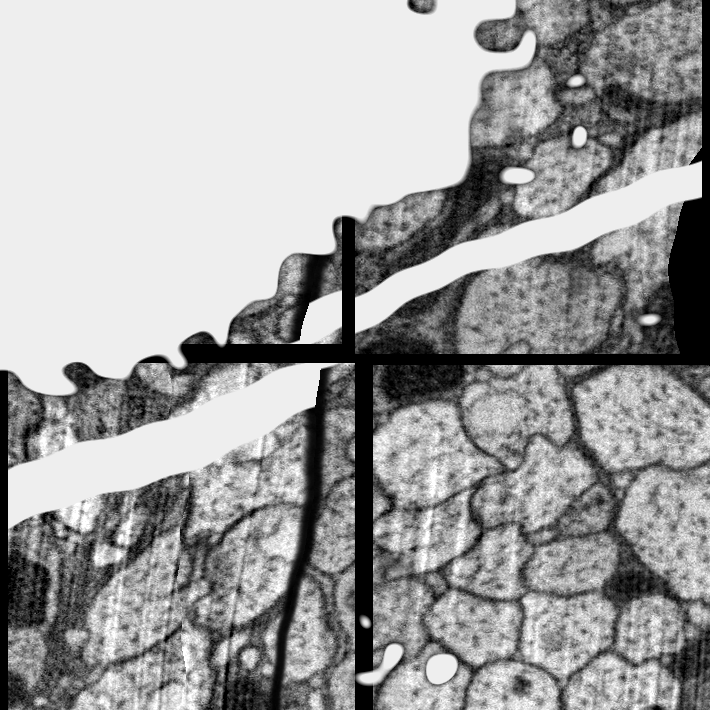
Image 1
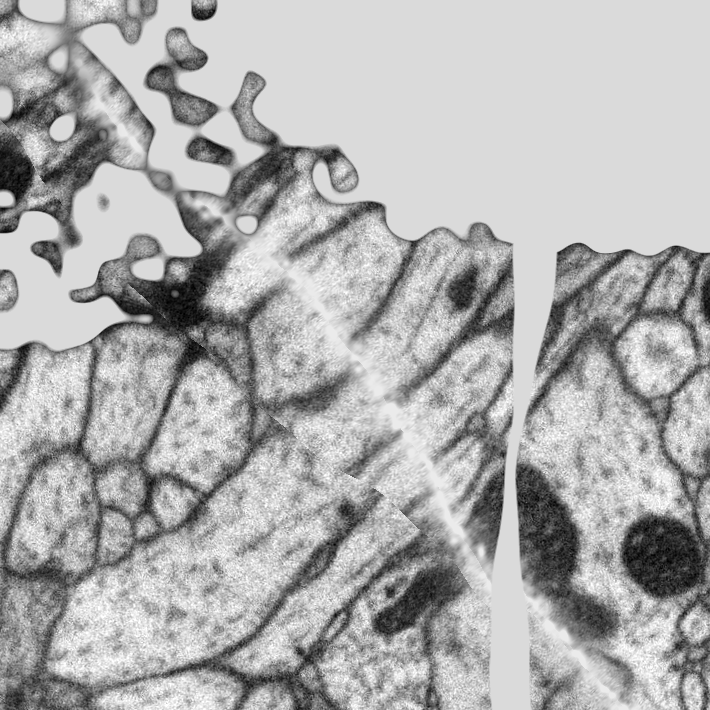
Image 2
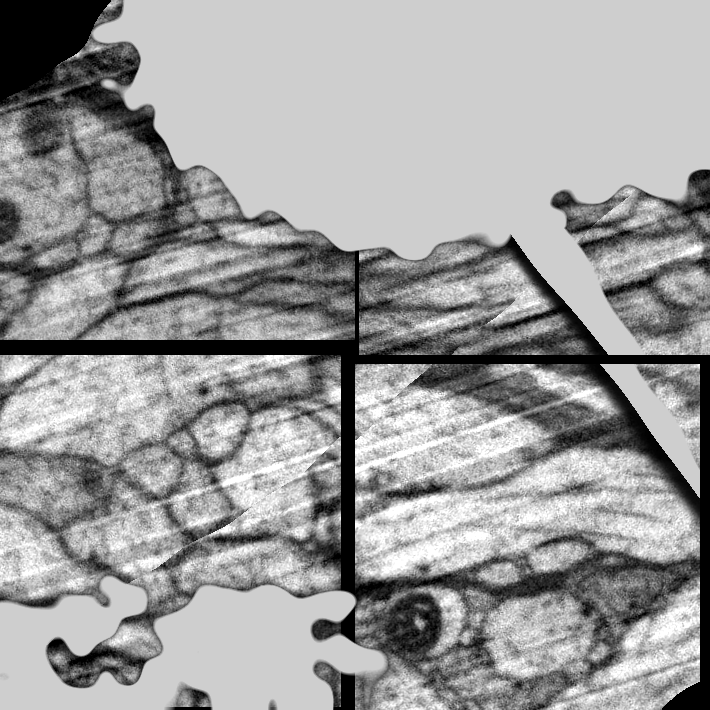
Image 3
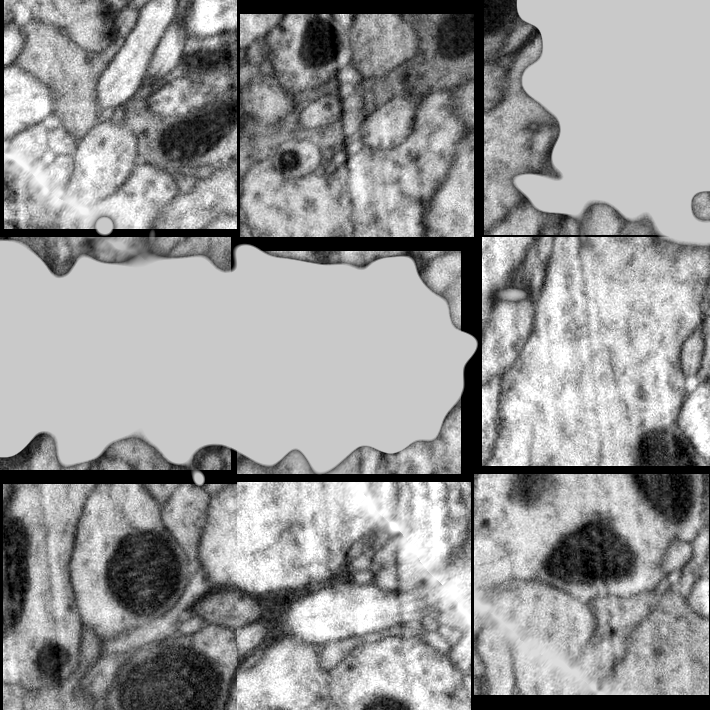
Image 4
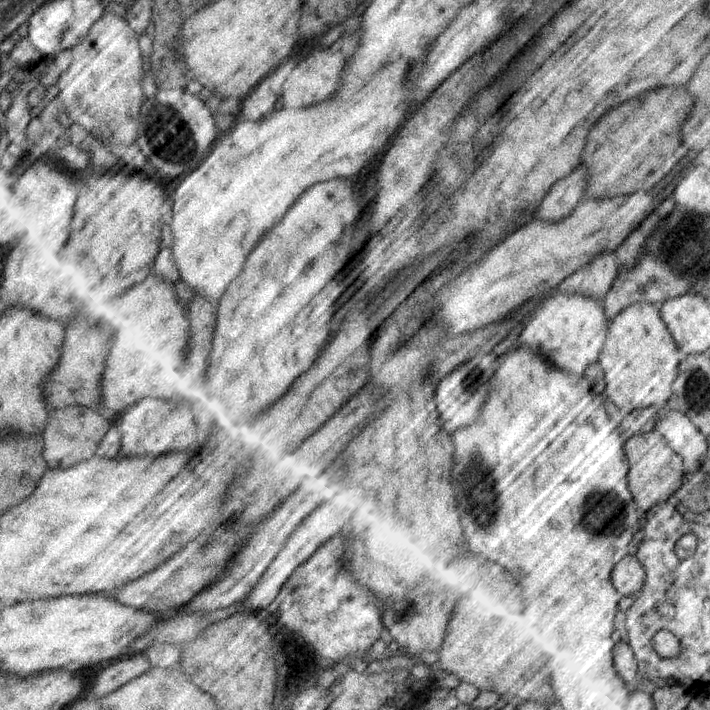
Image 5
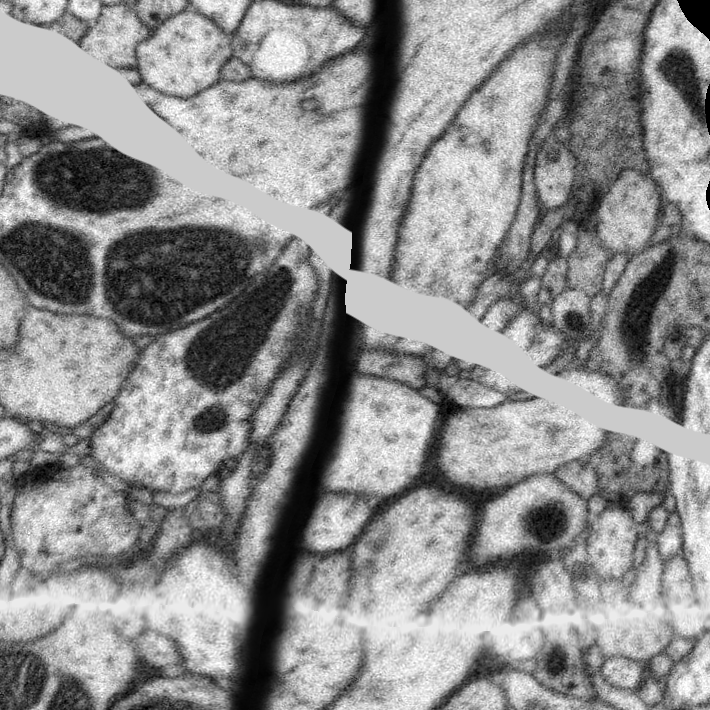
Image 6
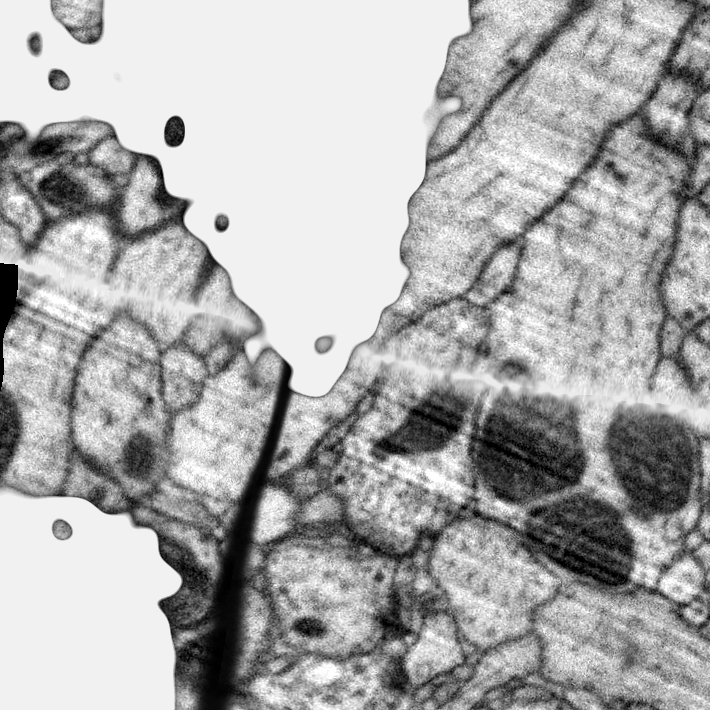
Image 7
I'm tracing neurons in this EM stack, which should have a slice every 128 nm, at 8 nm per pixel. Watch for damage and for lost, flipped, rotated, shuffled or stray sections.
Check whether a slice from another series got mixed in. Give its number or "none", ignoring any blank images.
1

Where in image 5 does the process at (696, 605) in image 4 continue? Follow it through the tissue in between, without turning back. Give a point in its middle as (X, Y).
(629, 577)

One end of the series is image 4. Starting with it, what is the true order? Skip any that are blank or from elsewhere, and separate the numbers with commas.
4, 7, 6, 2, 3, 5

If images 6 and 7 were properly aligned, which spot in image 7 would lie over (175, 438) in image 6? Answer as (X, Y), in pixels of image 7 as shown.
(375, 493)

